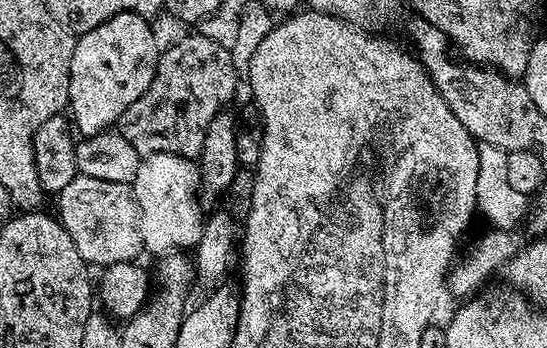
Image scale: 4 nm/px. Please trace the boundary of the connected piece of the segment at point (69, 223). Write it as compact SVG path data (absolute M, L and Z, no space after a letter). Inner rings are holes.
M79 175L72 179L72 183L68 183L68 187L64 187L62 193L57 194L56 201L57 216L68 231L68 235L72 235L72 243L76 243L76 251L80 251L87 265L124 265L133 262L137 258L134 256L143 252L142 237L138 234L138 203L134 200L134 191L129 184Z

